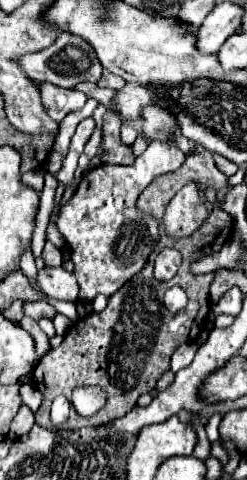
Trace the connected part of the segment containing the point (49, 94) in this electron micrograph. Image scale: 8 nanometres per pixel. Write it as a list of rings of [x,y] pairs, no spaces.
[[[40,84],[40,96],[42,96],[44,108],[48,110],[48,116],[56,122],[62,122],[62,118],[68,112],[80,110],[88,100],[84,92],[58,88],[54,84]]]

